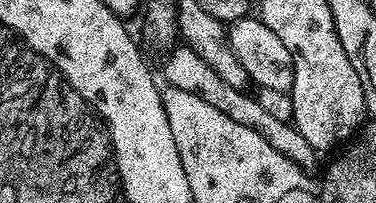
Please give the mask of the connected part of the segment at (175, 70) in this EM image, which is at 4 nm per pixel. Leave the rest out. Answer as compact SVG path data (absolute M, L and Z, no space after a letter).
M185 43L171 48L167 53L170 54L167 55L166 62L162 65L163 78L161 77L161 80L163 82L166 80L165 84L169 88L192 91L200 95L208 103L212 103L212 107L224 111L228 119L236 119L236 123L244 123L244 127L252 127L292 163L296 163L304 170L313 170L312 167L317 163L319 154L312 147L312 143L308 143L308 139L300 135L300 131L294 124L284 119L276 119L268 110L260 107L257 96L250 94L249 97L249 92L236 87L228 87L228 83L224 83L224 79L220 79L220 75L216 75L216 71L208 67L208 63L204 63L204 59L200 59L200 55L196 55L196 51L189 49Z

